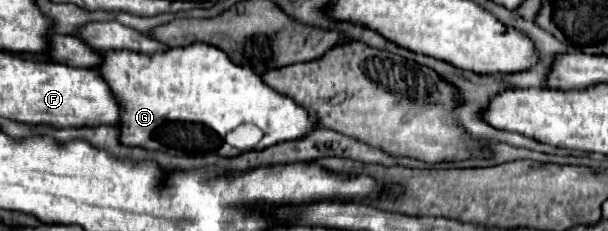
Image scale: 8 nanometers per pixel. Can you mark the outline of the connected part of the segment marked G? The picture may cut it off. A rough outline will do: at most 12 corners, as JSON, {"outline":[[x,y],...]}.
{"outline":[[209,44],[101,52],[119,142],[207,154],[243,122],[257,150],[315,120]]}

